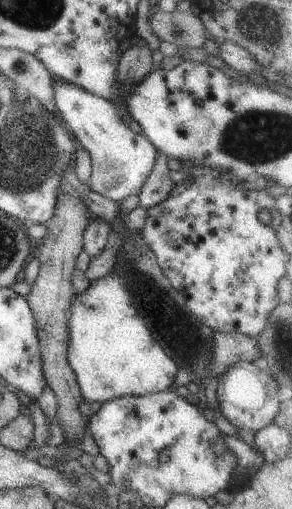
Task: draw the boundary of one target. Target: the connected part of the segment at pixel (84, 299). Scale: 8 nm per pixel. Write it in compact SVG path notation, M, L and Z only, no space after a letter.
M115 266L107 276L92 282L85 292L76 296L69 314L68 361L86 402L106 403L127 395L141 396L170 391L173 387L178 368L156 343L144 320L131 304L130 294L117 276Z

